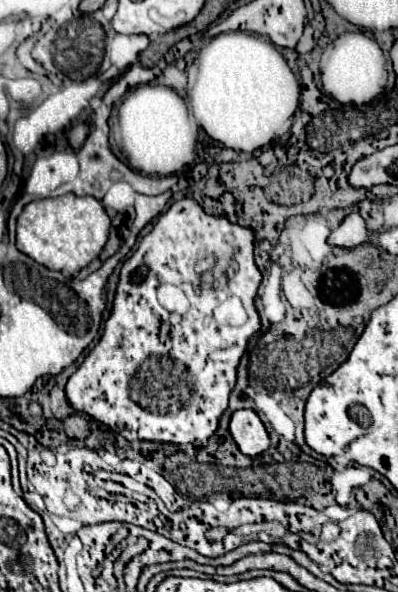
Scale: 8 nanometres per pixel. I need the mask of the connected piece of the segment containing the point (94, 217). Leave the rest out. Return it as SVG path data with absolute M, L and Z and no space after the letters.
M67 193L55 199L37 199L25 205L17 219L17 249L47 269L77 275L95 257L99 257L107 243L109 227L109 215L95 197L77 197Z

